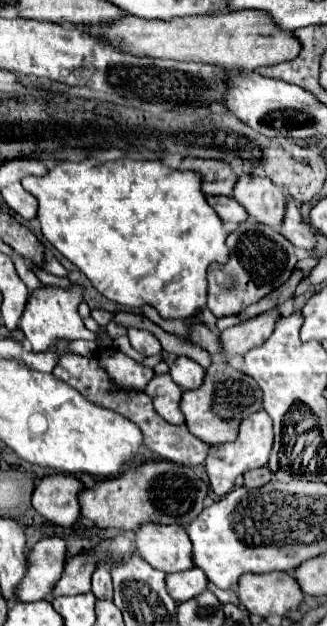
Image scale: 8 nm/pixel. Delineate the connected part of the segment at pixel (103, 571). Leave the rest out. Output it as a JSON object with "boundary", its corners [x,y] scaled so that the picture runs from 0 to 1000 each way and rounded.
{"boundary":[[[306,899],[306,906],[281,919],[281,947],[300,957],[343,960],[343,922],[336,922],[336,906],[324,899]]]}

